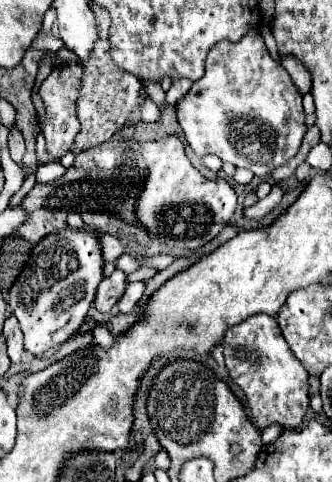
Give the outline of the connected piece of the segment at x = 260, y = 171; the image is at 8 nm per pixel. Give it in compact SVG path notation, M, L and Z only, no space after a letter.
M252 29L238 43L224 41L210 49L204 77L192 83L188 95L176 105L176 113L186 141L198 157L212 153L222 161L252 171L256 177L266 177L272 169L286 165L298 153L308 129L304 123L302 95L292 85L288 73L284 73L284 67L270 57L264 39L256 29Z

